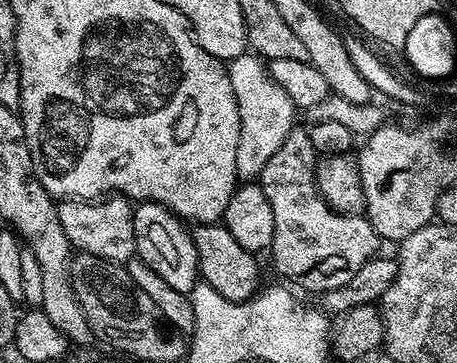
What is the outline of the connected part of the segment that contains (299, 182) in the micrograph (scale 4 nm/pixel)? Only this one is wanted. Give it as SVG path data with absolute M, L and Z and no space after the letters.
M296 126L289 130L289 138L281 142L277 154L269 158L265 170L261 170L257 183L265 190L265 198L269 198L269 206L273 210L273 242L269 249L269 257L275 263L275 268L284 276L284 281L290 282L296 289L308 288L311 292L322 294L345 286L365 262L369 262L380 251L381 241L367 221L366 215L346 216L337 214L321 198L315 181L315 162L317 153L313 146L313 138L306 127Z

